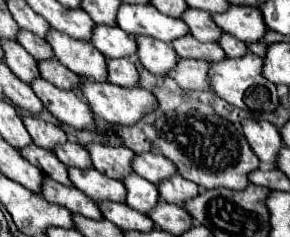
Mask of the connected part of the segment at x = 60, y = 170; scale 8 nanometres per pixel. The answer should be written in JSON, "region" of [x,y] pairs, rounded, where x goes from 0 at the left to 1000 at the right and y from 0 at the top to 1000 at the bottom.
{"region":[[[103,612],[103,620],[76,629],[69,646],[110,696],[124,696],[131,713],[145,713],[159,747],[172,747],[172,755],[186,755],[186,764],[200,764],[214,781],[234,781],[234,789],[248,781],[248,764],[234,755],[234,705],[179,637],[159,637],[159,629],[131,620],[131,612]]]}

